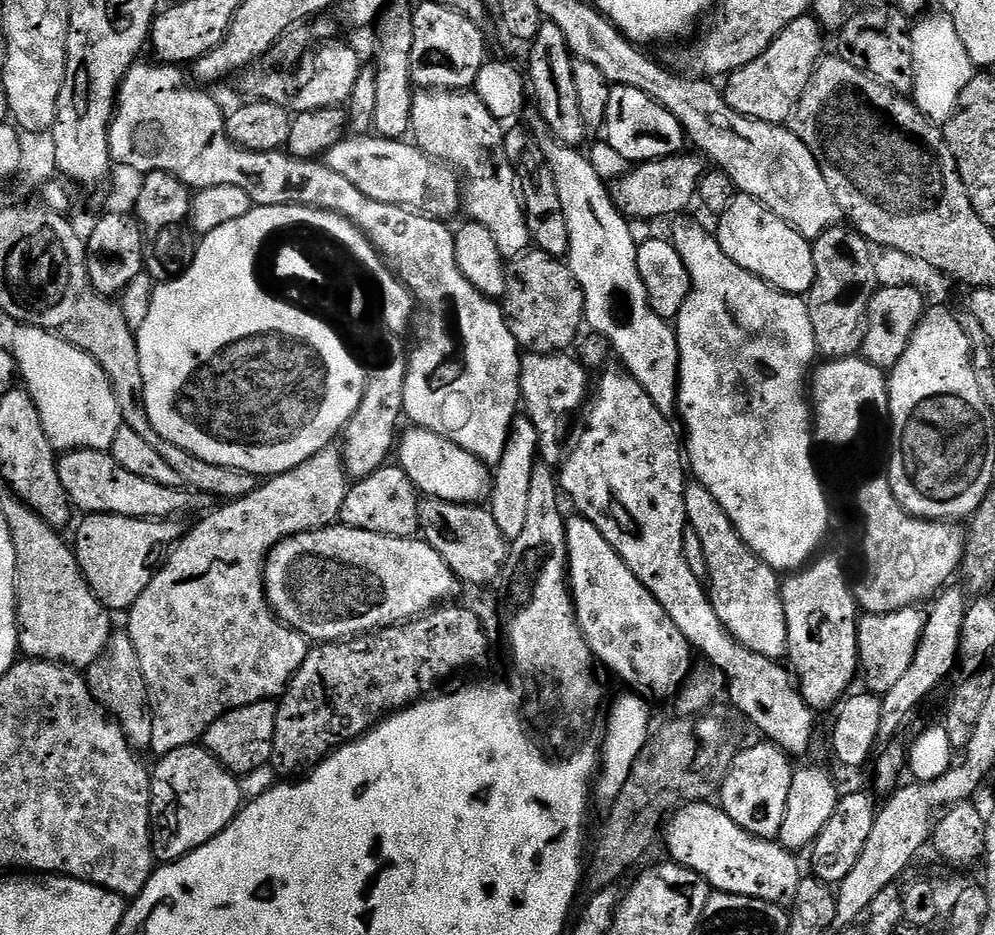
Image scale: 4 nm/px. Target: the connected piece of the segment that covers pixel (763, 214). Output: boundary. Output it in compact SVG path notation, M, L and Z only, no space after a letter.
M740 194L726 211L719 213L718 220L720 225L714 228L716 241L731 260L742 266L742 270L754 274L759 280L765 280L780 292L791 292L794 296L804 296L812 289L812 244L769 208L754 198Z

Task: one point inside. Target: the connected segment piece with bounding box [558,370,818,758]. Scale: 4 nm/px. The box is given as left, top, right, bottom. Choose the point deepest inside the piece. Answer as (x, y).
(625, 474)

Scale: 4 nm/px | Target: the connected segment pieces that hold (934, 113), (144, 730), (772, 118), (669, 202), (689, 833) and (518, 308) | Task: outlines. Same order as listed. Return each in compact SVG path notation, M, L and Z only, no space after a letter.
M937 14L918 24L916 22L911 34L915 78L913 103L933 124L942 126L952 117L961 90L966 88L976 74L975 65L966 54L966 48L954 28L953 20L946 15Z
M113 631L108 651L86 670L86 679L96 693L96 699L118 721L133 749L151 749L154 738L152 699L142 674L142 662L138 662L138 650L134 650L134 642L130 642L127 631Z
M815 15L794 18L774 42L754 62L746 62L738 70L734 70L723 81L724 100L738 114L746 118L761 120L767 124L783 125L791 121L792 112L798 106L817 64L825 55L825 29L820 27Z
M688 155L664 156L660 160L648 158L629 167L628 171L610 188L616 209L632 222L656 220L659 216L675 218L687 213L688 207L696 200L696 188L706 171L705 161L699 155Z
M712 802L689 804L672 813L662 828L662 844L668 847L671 863L680 864L683 868L694 870L707 882L709 889L738 894L746 898L758 898L762 902L783 905L791 901L792 895L798 890L798 882L802 879L800 864L797 857L783 848L776 840L763 840L752 836L734 818L724 813L724 809Z
M528 250L509 259L506 264L506 290L502 297L504 317L510 326L510 334L514 334L517 344L528 352L564 352L572 343L577 343L576 335L584 322L584 295L563 259L551 256L539 250Z

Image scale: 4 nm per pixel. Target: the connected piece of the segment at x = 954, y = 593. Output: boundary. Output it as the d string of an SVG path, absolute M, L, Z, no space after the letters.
M949 586L931 601L926 615L928 621L922 630L922 638L918 642L918 650L914 654L914 662L910 662L910 670L898 681L898 686L882 693L881 699L881 730L879 739L892 742L897 739L896 731L912 716L912 711L958 668L960 654L960 635L962 622L968 613L970 600L965 589L958 586Z

